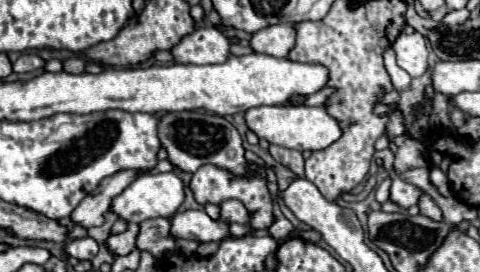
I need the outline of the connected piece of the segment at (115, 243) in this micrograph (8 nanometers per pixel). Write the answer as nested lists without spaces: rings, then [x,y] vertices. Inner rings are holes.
[[[129,223],[127,229],[119,235],[109,235],[105,239],[105,247],[111,255],[129,255],[137,245],[135,245],[135,237],[137,237],[139,225],[137,223]]]

